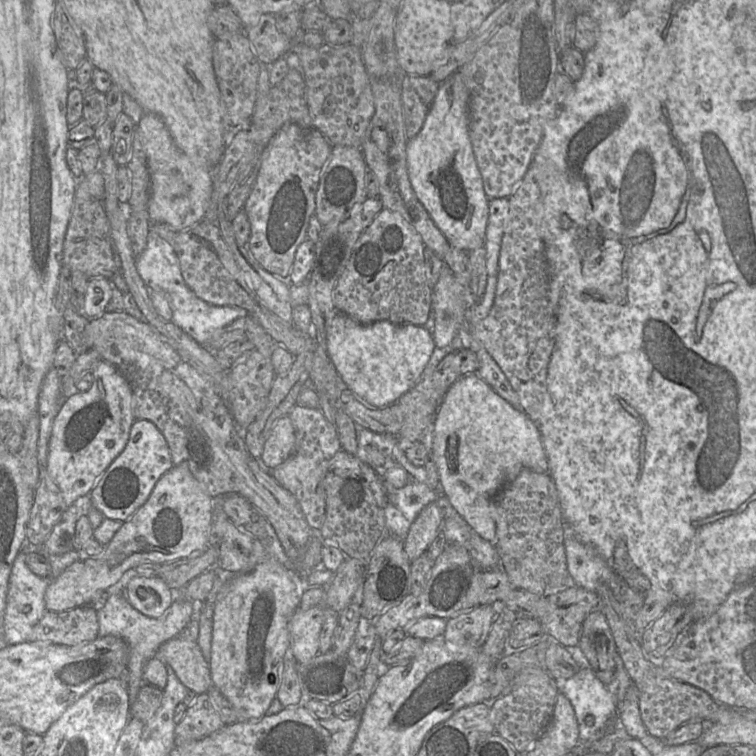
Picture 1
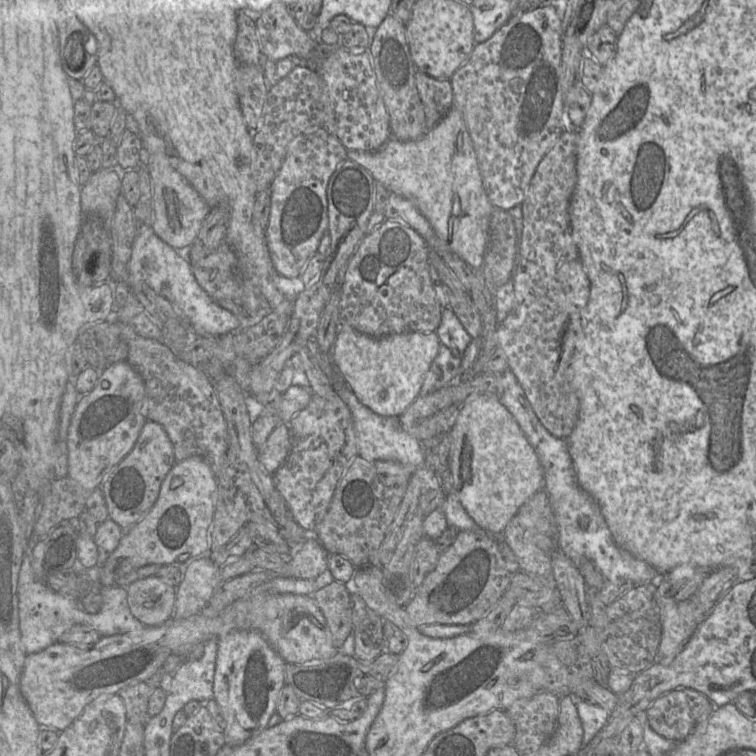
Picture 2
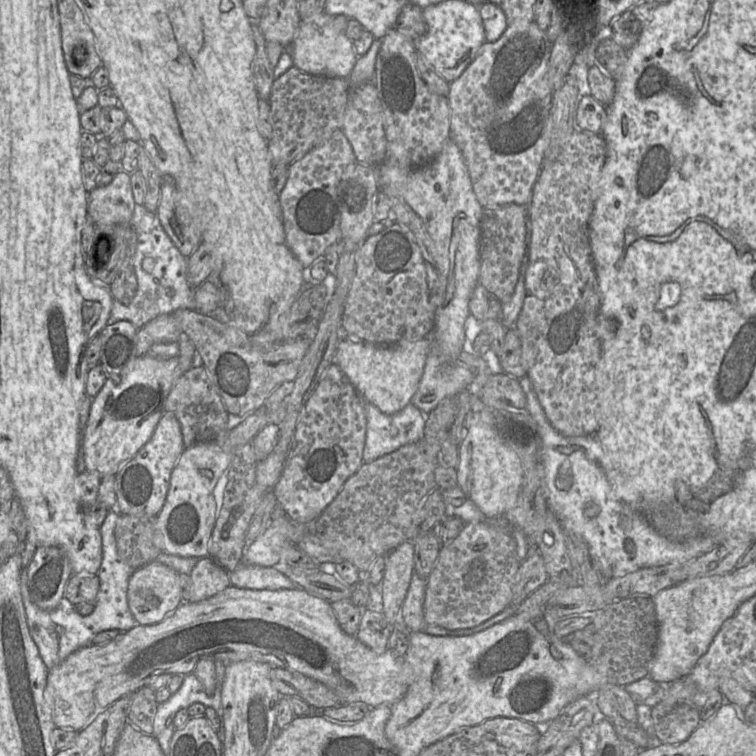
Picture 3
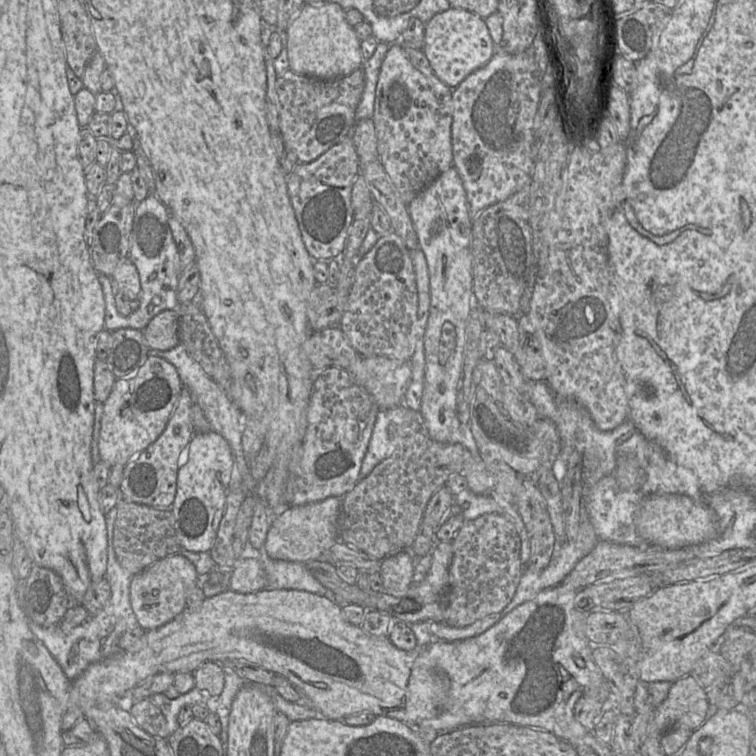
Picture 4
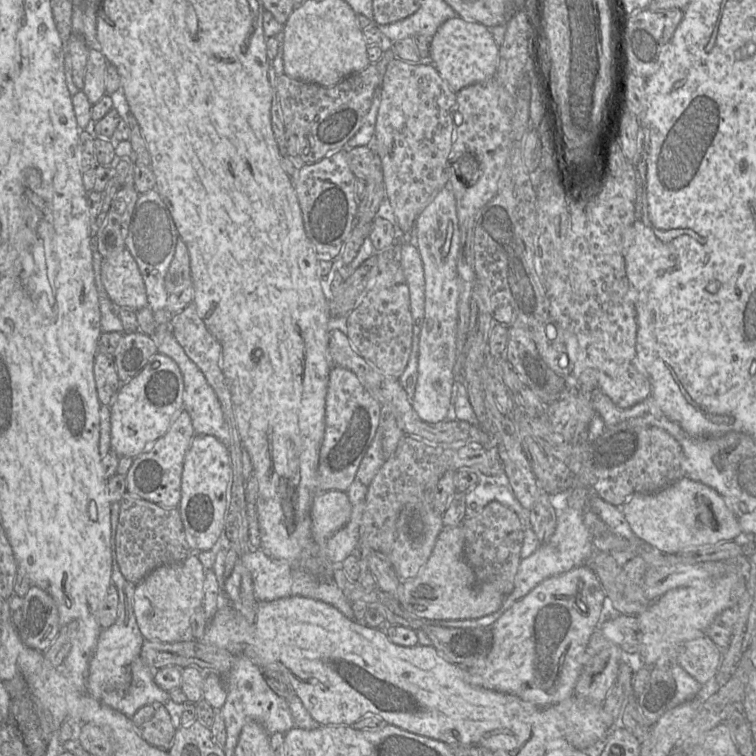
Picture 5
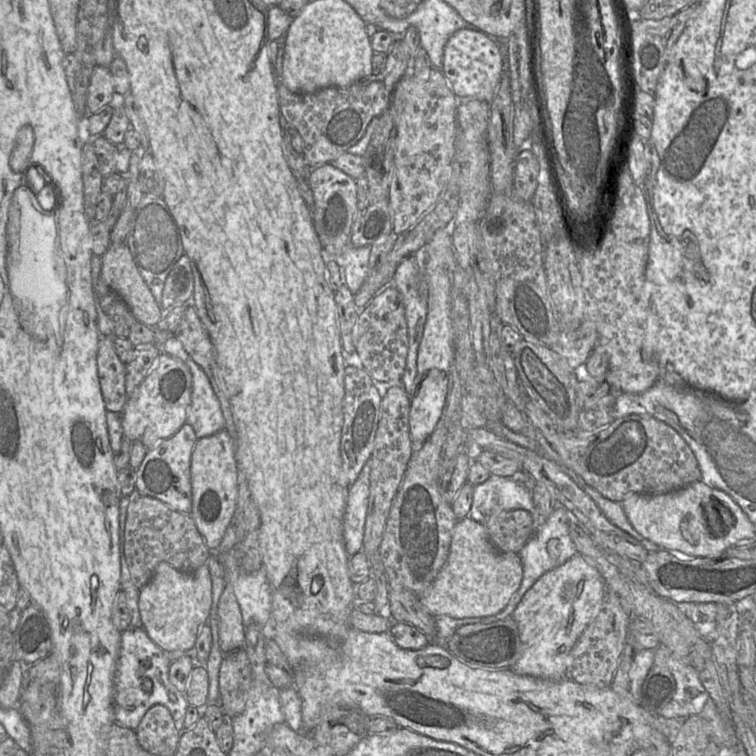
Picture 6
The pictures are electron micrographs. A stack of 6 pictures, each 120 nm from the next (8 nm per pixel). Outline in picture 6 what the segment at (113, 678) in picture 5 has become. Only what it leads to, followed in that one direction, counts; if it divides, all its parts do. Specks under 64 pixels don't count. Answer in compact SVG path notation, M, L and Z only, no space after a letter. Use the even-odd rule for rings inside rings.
M119 548L120 563L121 563L121 575L120 575L120 589L125 593L128 608L131 613L131 622L129 626L121 632L121 643L118 659L116 662L115 676L114 676L114 697L113 697L113 712L115 722L122 727L136 730L141 719L146 711L153 705L164 705L171 713L174 720L174 724L179 731L185 730L184 719L187 707L189 706L185 693L181 693L169 680L169 668L172 660L168 657L168 652L163 651L157 646L148 636L139 612L139 589L133 584L127 565L126 557L124 554L124 548ZM147 678L152 682L152 689L146 692L142 688L143 680Z

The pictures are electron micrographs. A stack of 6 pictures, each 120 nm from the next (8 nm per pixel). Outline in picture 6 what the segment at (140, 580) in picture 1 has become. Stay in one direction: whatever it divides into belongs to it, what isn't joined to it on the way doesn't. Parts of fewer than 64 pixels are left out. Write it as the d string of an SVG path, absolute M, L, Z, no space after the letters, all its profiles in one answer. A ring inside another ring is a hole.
M160 562L151 580L139 591L139 612L150 639L163 651L192 653L200 628L208 623L212 604L212 582L207 564L197 570L181 572L166 562Z

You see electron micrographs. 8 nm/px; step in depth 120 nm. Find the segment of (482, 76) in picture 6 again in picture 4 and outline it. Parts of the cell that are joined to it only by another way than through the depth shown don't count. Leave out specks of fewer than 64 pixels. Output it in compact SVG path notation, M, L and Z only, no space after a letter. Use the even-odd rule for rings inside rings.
M450 7L434 15L424 26L425 54L434 75L449 88L456 88L468 75L482 68L496 51L483 18L473 12Z

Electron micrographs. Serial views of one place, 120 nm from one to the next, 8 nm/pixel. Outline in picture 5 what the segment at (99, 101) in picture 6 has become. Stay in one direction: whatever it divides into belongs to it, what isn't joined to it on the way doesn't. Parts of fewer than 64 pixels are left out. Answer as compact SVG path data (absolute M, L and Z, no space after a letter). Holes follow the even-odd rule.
M91 49L88 57L83 91L94 105L106 94L109 63L100 49Z

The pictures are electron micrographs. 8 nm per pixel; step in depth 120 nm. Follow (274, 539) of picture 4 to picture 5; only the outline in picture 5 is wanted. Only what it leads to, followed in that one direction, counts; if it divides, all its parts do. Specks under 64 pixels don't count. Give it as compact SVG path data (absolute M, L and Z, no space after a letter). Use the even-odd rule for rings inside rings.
M317 492L311 506L311 532L315 543L324 545L334 533L348 523L350 516L351 504L345 492Z

